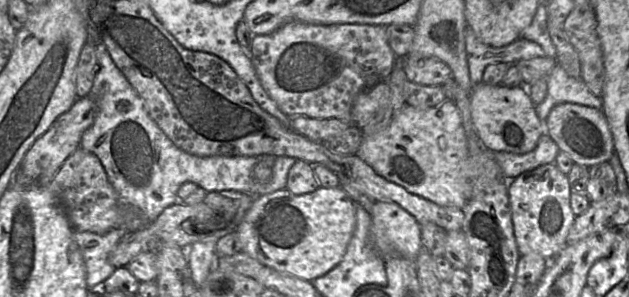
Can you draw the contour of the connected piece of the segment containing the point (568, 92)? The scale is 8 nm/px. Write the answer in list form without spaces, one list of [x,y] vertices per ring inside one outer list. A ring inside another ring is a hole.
[[[557,64],[547,78],[545,99],[536,106],[536,112],[540,120],[545,121],[553,107],[561,103],[579,104],[603,111],[601,97],[594,95],[581,78],[569,76]]]

